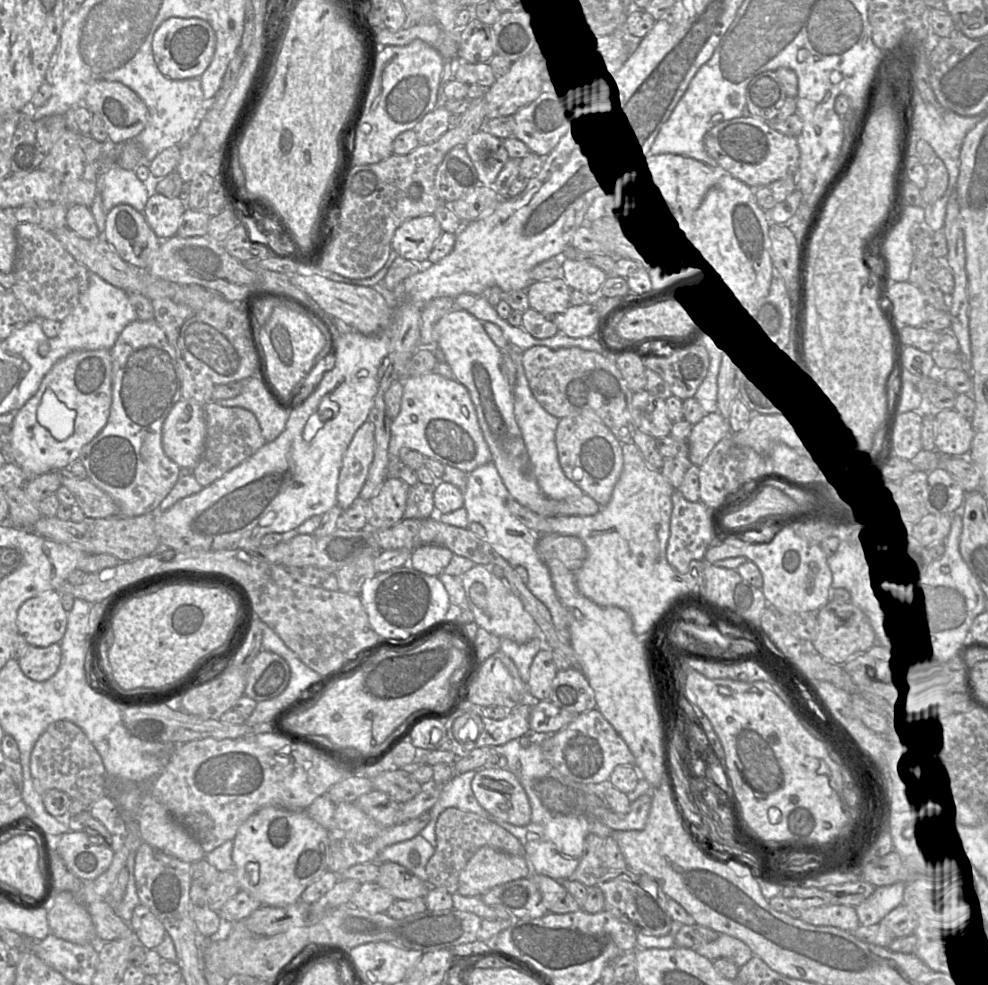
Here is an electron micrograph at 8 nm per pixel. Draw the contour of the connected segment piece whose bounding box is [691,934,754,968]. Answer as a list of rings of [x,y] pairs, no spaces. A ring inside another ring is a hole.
[[[720,934],[716,940],[691,949],[711,961],[726,957],[733,961],[738,968],[745,965],[754,956],[743,941],[726,934]]]

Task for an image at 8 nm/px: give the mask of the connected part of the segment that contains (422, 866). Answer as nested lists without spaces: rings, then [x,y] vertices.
[[[419,834],[410,840],[385,847],[376,857],[378,864],[394,862],[409,870],[423,882],[427,882],[426,865],[435,848]]]

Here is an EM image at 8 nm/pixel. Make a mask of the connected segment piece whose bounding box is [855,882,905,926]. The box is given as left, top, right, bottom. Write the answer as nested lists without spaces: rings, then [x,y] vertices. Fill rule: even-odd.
[[[905,882],[875,887],[873,894],[855,907],[860,924],[880,923],[889,912],[903,904],[904,888]]]

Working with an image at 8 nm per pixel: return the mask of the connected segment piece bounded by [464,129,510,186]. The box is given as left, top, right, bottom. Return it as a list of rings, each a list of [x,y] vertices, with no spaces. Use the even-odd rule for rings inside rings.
[[[480,129],[464,146],[477,170],[480,184],[494,186],[499,172],[510,159],[502,139]]]

